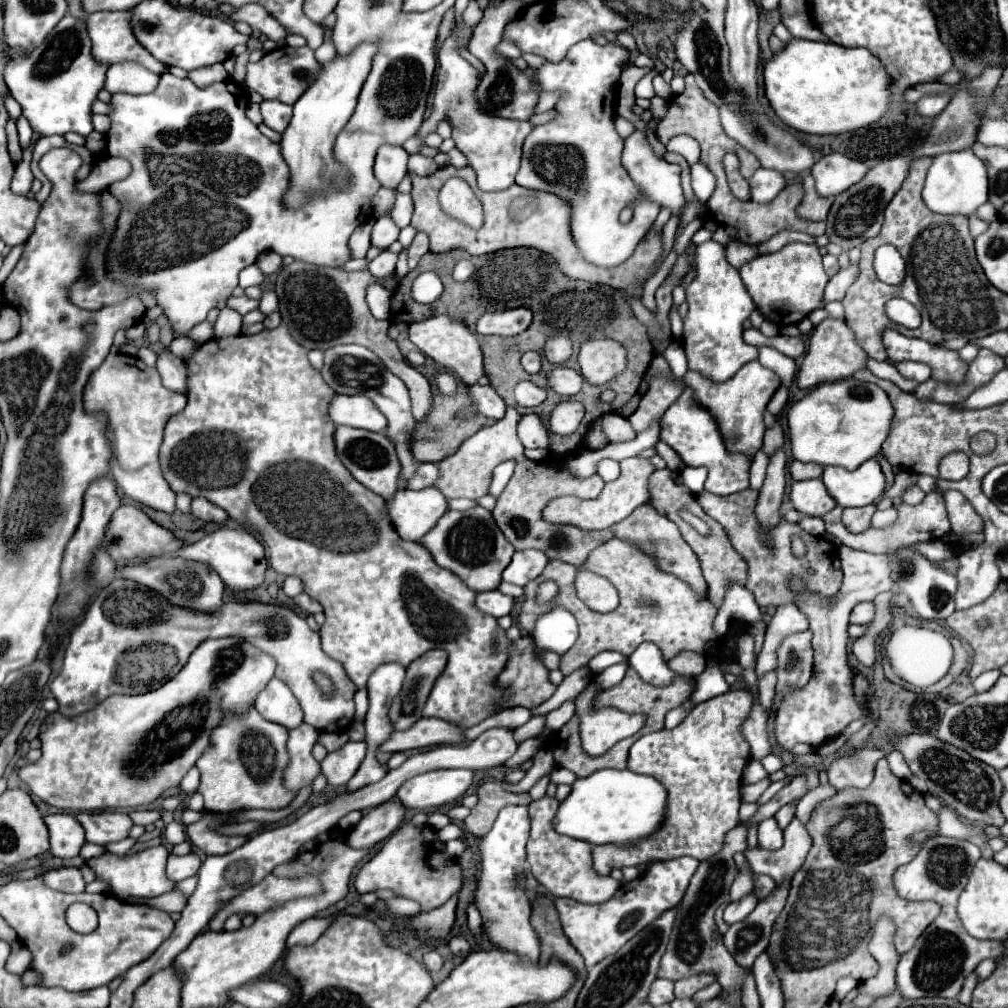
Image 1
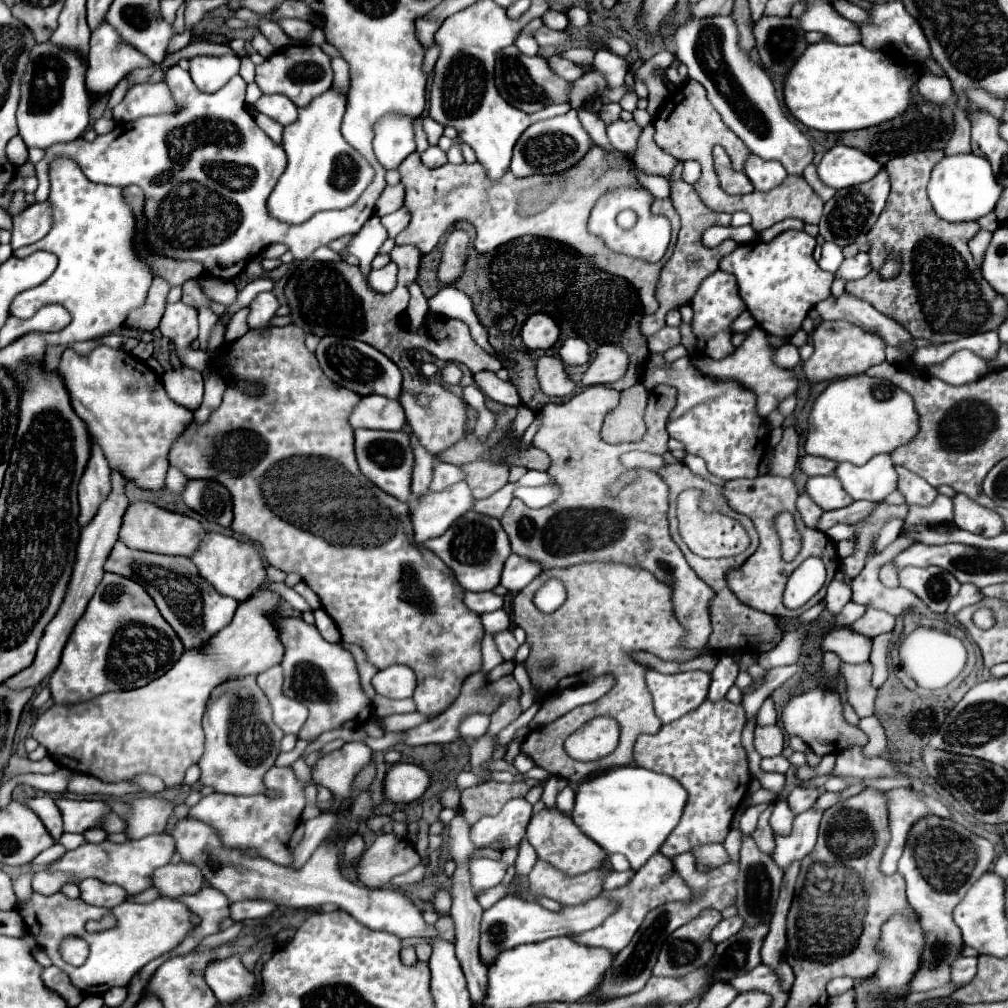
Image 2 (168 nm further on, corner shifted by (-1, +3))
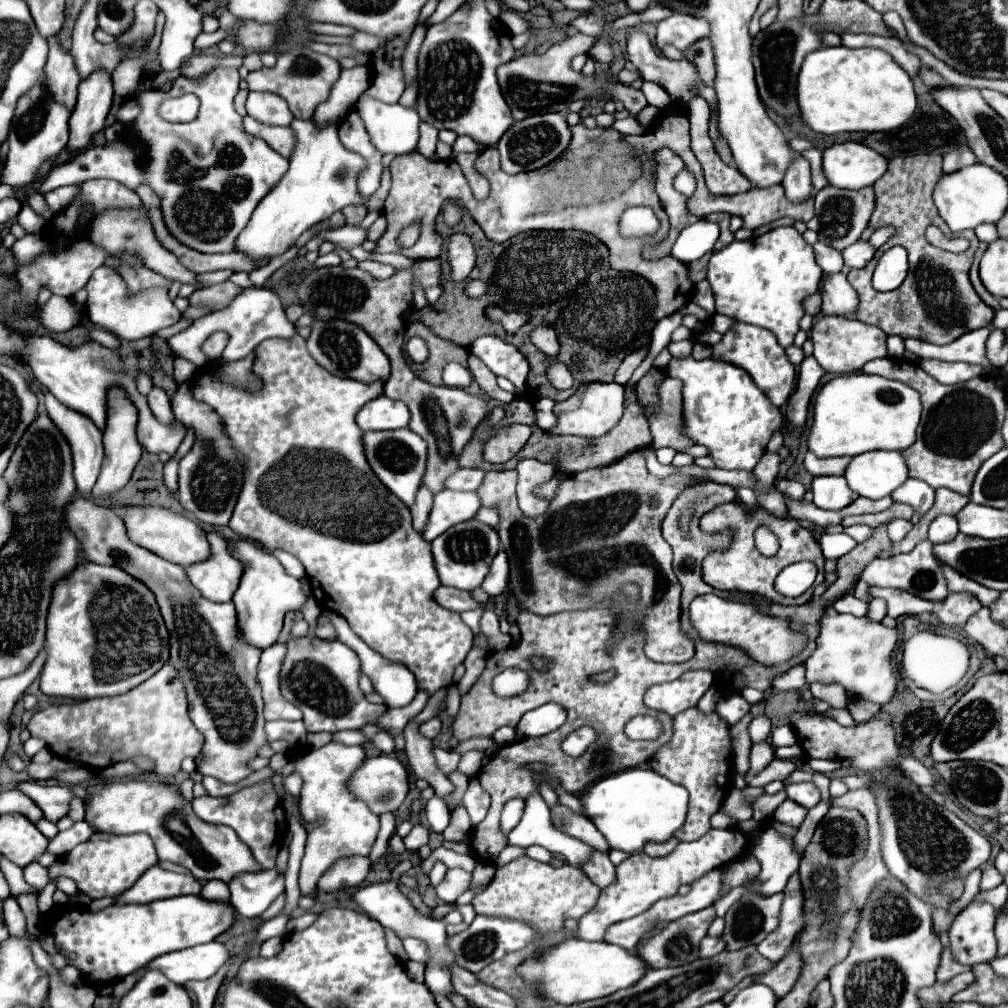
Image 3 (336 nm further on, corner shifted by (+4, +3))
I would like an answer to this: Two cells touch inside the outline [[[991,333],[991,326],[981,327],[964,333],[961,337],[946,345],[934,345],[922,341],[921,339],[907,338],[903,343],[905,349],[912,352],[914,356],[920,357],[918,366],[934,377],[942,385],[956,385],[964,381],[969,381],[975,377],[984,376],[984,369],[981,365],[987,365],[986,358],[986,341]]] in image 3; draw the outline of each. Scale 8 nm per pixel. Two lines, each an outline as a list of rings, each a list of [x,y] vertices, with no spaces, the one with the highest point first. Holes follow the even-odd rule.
[[[991,326],[981,327],[964,333],[961,337],[946,345],[934,345],[921,339],[907,338],[905,349],[919,356],[920,360],[964,361],[969,364],[987,365],[986,341],[991,333]]]
[[[935,359],[920,360],[918,366],[934,377],[942,385],[956,385],[969,381],[975,377],[984,376],[984,369],[978,364],[969,364],[964,361],[948,362]]]

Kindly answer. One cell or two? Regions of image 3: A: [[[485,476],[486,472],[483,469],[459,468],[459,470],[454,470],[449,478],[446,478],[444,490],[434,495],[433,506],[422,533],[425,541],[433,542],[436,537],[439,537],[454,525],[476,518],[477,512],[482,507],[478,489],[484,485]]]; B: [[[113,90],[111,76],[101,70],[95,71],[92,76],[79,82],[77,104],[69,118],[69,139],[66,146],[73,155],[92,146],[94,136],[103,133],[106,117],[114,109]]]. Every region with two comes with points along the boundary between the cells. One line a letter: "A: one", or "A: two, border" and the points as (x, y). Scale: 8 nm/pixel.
A: two, border (444, 488), (461, 490), (477, 492)
B: one

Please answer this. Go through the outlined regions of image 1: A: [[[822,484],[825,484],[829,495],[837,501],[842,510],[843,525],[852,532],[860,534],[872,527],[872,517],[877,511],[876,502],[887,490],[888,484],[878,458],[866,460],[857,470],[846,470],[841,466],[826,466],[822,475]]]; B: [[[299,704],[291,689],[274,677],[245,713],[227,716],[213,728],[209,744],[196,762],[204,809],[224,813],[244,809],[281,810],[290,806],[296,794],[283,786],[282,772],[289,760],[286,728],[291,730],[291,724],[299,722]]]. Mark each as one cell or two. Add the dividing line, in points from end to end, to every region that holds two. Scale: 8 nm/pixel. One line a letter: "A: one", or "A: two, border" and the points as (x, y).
A: two, border (875, 503), (868, 503), (862, 506), (846, 506), (844, 508)
B: two, border (254, 705), (265, 718), (279, 723), (285, 729)

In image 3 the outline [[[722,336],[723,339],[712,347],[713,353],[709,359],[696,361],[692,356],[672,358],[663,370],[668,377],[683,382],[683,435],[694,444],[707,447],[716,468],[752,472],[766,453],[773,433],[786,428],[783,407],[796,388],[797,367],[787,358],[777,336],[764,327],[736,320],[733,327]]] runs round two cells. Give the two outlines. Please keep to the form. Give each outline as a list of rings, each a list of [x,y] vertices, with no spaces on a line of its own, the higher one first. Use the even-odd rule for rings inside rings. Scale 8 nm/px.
[[[737,320],[722,336],[723,339],[712,347],[712,357],[745,369],[753,378],[755,385],[761,389],[762,393],[766,393],[772,405],[783,409],[796,388],[797,367],[787,358],[785,348],[779,345],[777,336],[764,327]]]
[[[692,356],[672,358],[670,361],[663,370],[666,371],[668,377],[675,377],[683,382],[683,435],[694,441],[694,444],[707,447],[716,468],[752,472],[766,453],[773,433],[778,429],[785,430],[786,428],[783,409],[772,405],[766,393],[762,393],[761,389],[755,385],[749,373],[733,363],[712,356],[702,361],[696,361]]]

